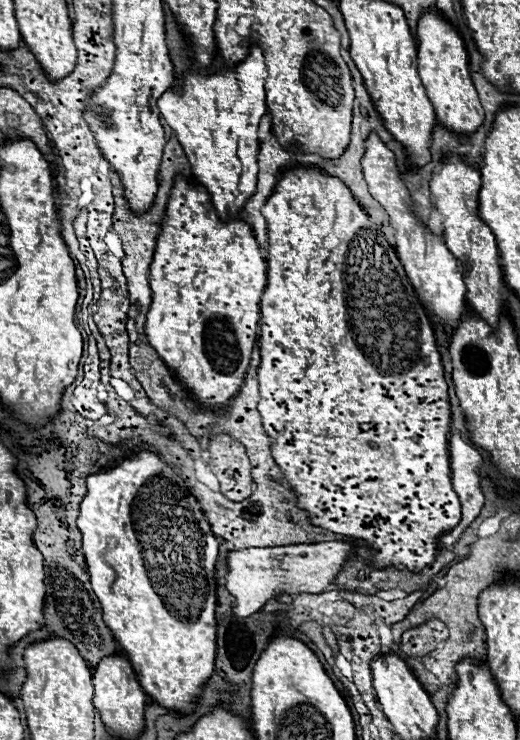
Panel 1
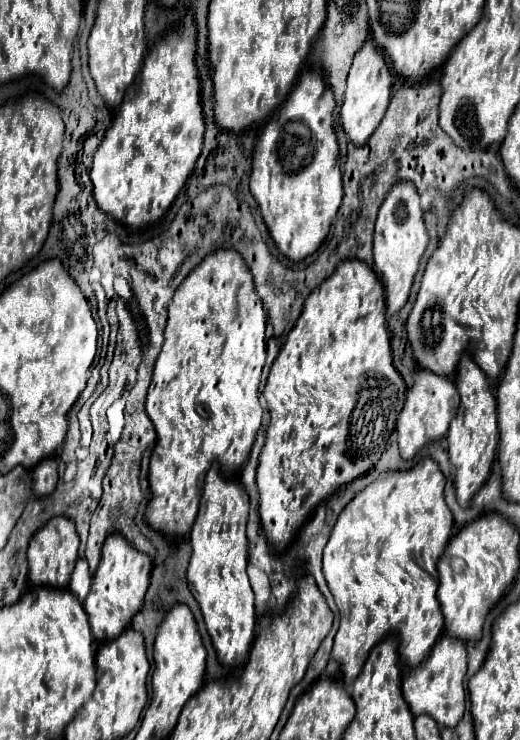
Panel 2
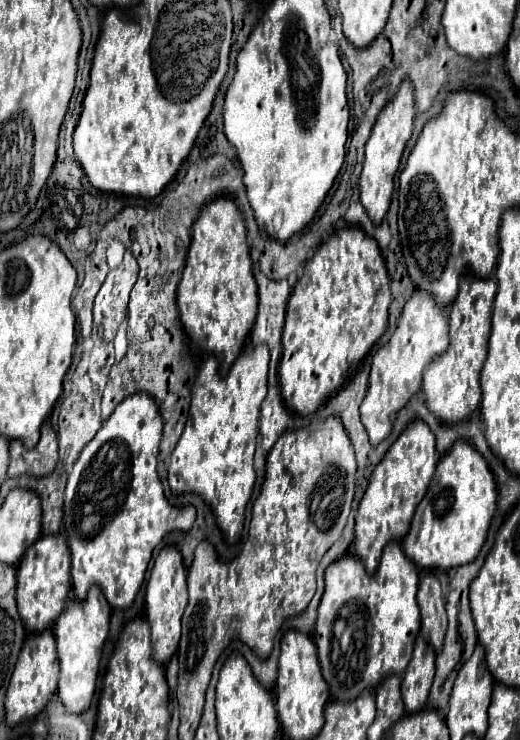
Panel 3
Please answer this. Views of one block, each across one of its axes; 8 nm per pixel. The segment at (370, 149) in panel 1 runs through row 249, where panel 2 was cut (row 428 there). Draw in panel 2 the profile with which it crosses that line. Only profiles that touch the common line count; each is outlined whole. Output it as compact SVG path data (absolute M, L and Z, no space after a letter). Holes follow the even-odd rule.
M416 370L414 384L406 390L406 402L396 422L396 434L398 434L398 446L404 460L410 460L416 456L416 452L430 440L440 440L446 436L448 424L454 418L458 410L458 390L456 384L446 378L438 376L430 370Z

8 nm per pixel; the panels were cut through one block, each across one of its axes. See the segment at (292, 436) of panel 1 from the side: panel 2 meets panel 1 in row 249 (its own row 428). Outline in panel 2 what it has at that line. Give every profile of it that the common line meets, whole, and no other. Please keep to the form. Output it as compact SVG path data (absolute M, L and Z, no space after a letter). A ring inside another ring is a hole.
M346 260L346 262L338 264L334 274L328 276L318 288L314 288L312 294L306 298L302 314L296 320L294 328L290 330L280 354L276 356L276 360L270 368L268 380L266 380L266 388L264 388L264 398L266 398L268 410L270 410L270 426L268 426L268 432L266 432L266 444L260 452L260 464L258 464L258 470L256 470L256 482L258 482L258 492L260 492L258 512L260 512L264 534L268 536L268 540L278 550L288 548L288 544L292 540L292 534L306 522L306 518L312 514L312 510L322 500L326 500L330 494L334 494L338 488L346 486L354 478L366 474L374 466L374 462L382 456L384 444L388 442L388 438L390 438L390 434L396 426L396 418L402 410L404 394L406 394L406 382L402 380L402 376L396 372L396 368L392 364L392 348L390 348L390 334L386 330L386 300L384 300L384 294L382 294L382 282L374 274L374 270L370 266L366 266L364 262Z

